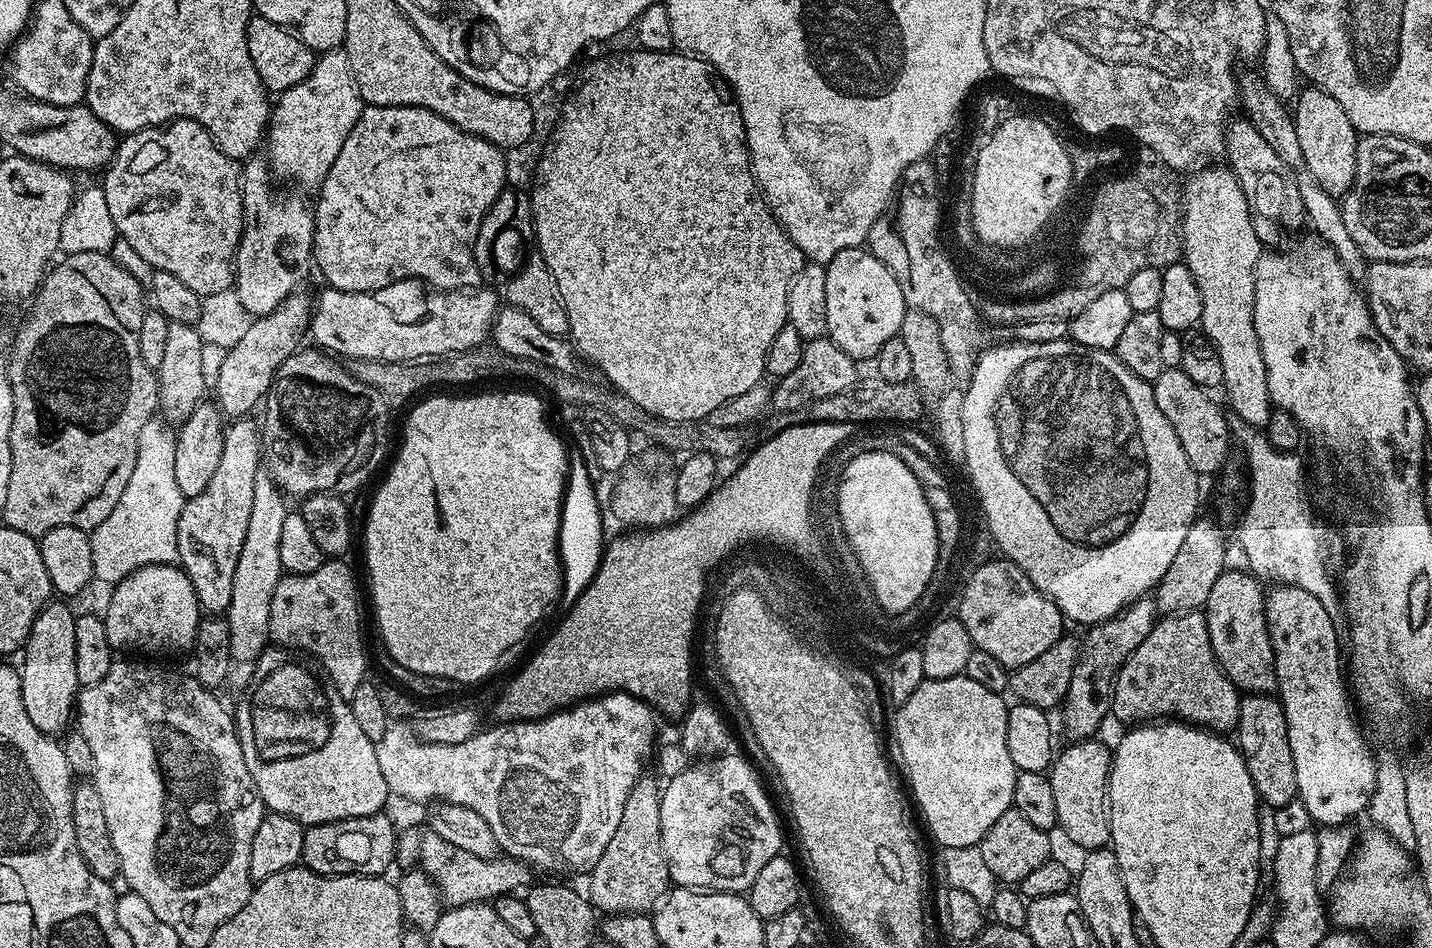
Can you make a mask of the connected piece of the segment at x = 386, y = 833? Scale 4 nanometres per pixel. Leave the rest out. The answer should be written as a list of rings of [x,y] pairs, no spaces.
[[[384,812],[366,818],[350,818],[305,827],[302,838],[302,864],[323,876],[384,876],[396,860],[398,828]]]

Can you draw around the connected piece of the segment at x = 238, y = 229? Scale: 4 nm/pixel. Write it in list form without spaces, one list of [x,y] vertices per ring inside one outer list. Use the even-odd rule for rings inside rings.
[[[175,119],[163,126],[144,128],[141,132],[125,135],[119,141],[116,154],[112,157],[112,163],[108,165],[103,176],[102,187],[106,194],[106,206],[110,206],[110,218],[114,218],[114,226],[119,239],[123,243],[125,240],[149,264],[149,269],[165,272],[166,274],[174,274],[174,278],[180,279],[181,282],[186,282],[186,286],[190,286],[190,290],[194,290],[201,298],[216,296],[219,292],[224,292],[227,288],[229,291],[233,287],[236,279],[236,251],[238,250],[240,235],[244,229],[242,190],[240,189],[242,168],[237,161],[232,160],[226,154],[222,154],[219,146],[212,141],[211,134],[201,124],[193,120]]]

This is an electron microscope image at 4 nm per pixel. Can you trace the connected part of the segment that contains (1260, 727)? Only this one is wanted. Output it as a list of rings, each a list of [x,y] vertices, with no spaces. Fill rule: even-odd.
[[[1272,694],[1241,695],[1234,740],[1254,778],[1254,790],[1261,805],[1284,808],[1298,796],[1298,774],[1294,774],[1294,753],[1290,750],[1290,734],[1286,730],[1286,714],[1279,699]]]

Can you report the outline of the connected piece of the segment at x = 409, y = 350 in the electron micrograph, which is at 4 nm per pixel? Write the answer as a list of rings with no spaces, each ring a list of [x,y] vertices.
[[[399,280],[386,286],[379,294],[374,292],[347,292],[325,287],[325,292],[315,297],[312,309],[310,336],[315,347],[337,357],[353,360],[381,360],[402,362],[433,356],[449,356],[452,352],[465,352],[481,347],[489,339],[492,322],[496,318],[496,296],[485,286],[475,290],[441,292],[429,290],[419,280]]]

